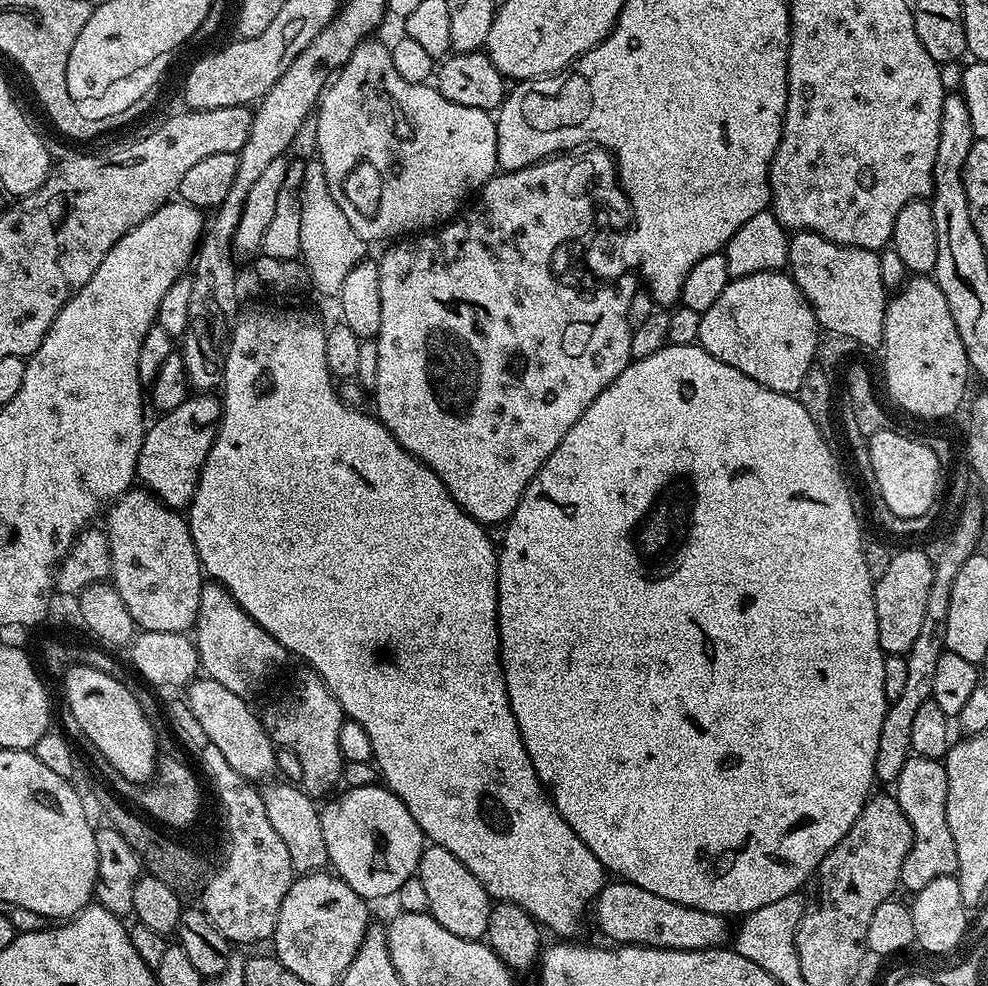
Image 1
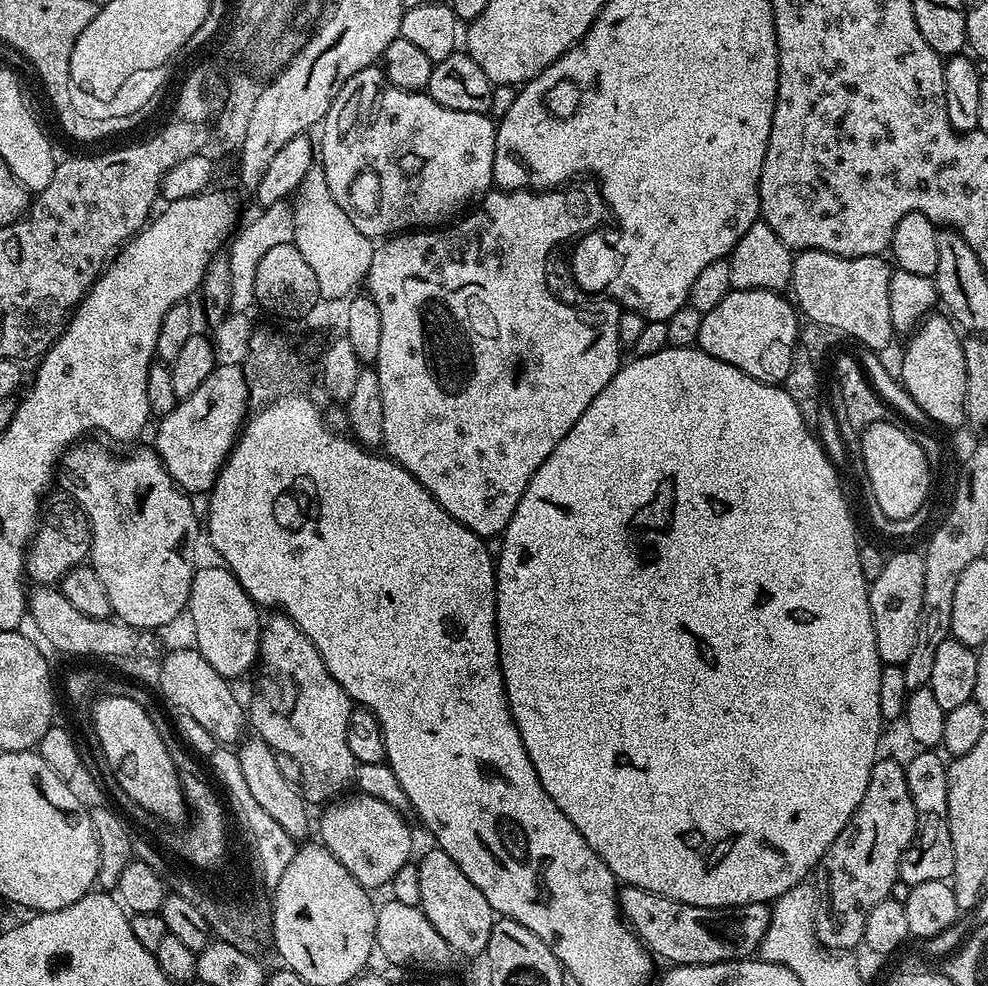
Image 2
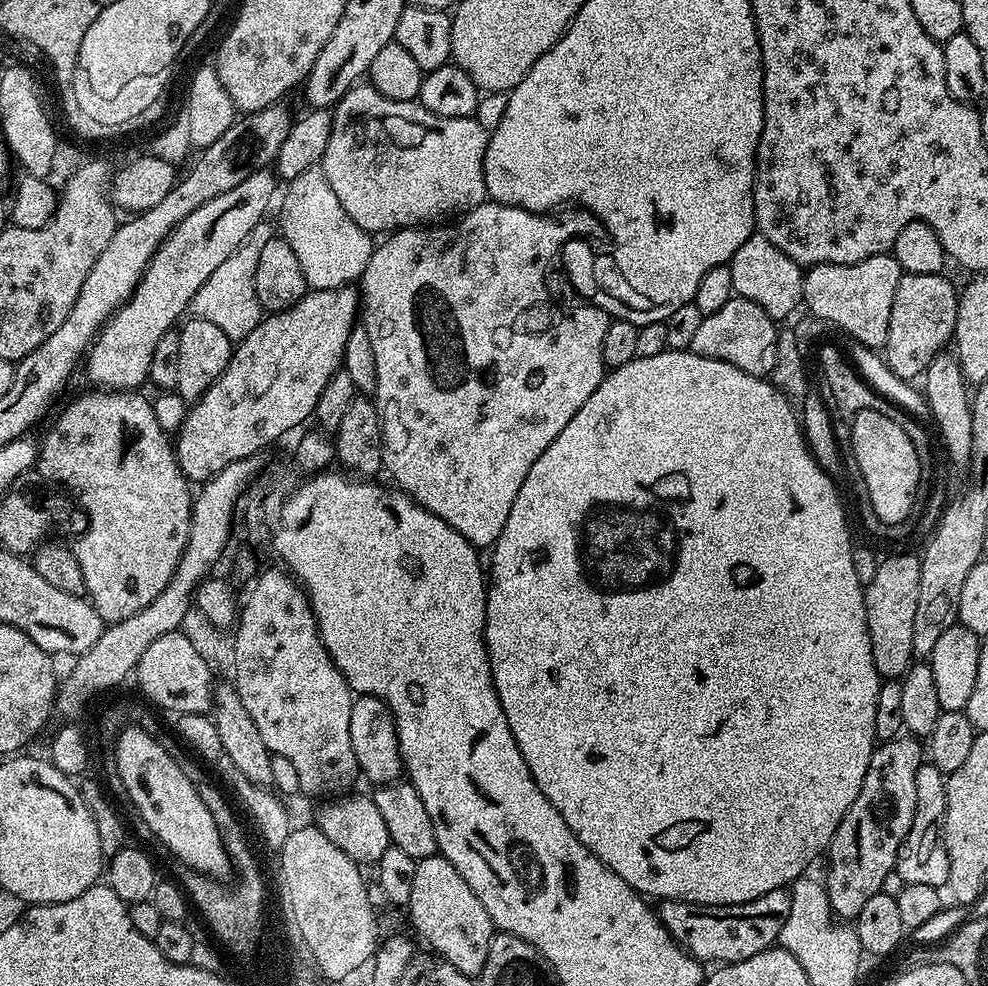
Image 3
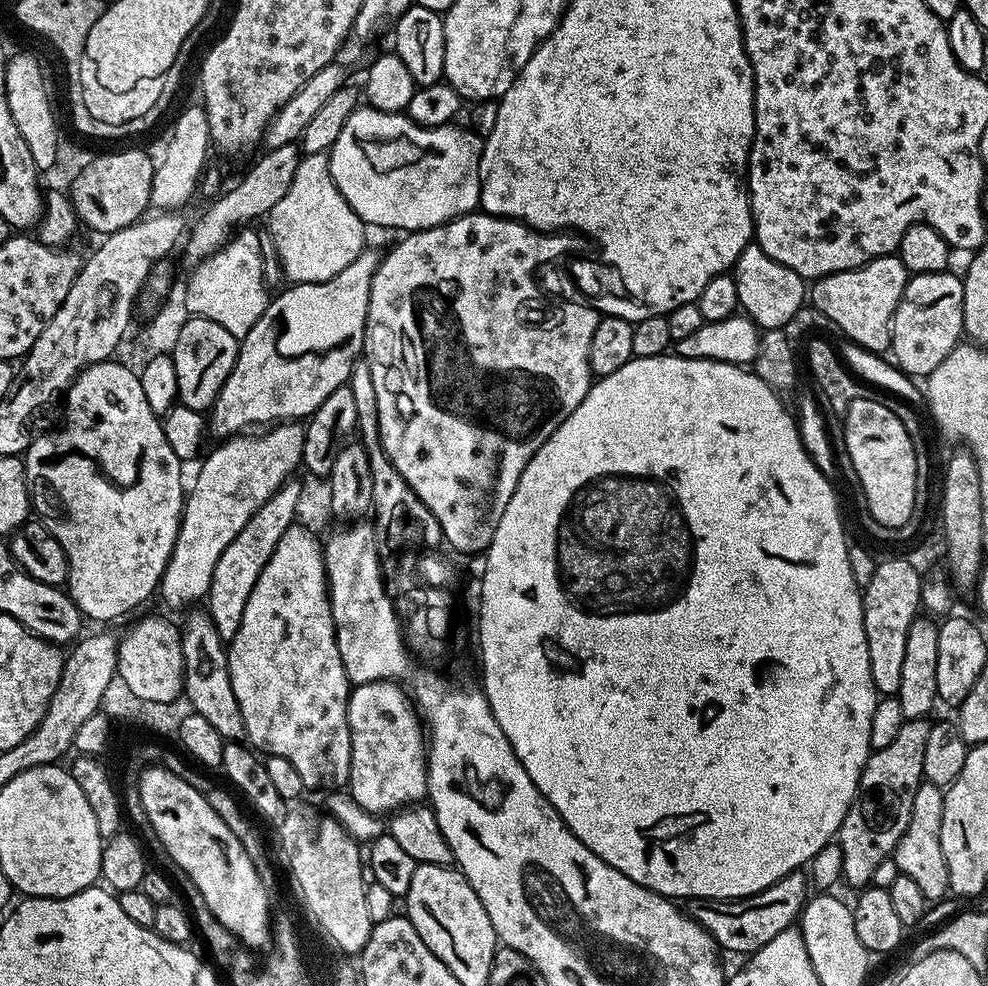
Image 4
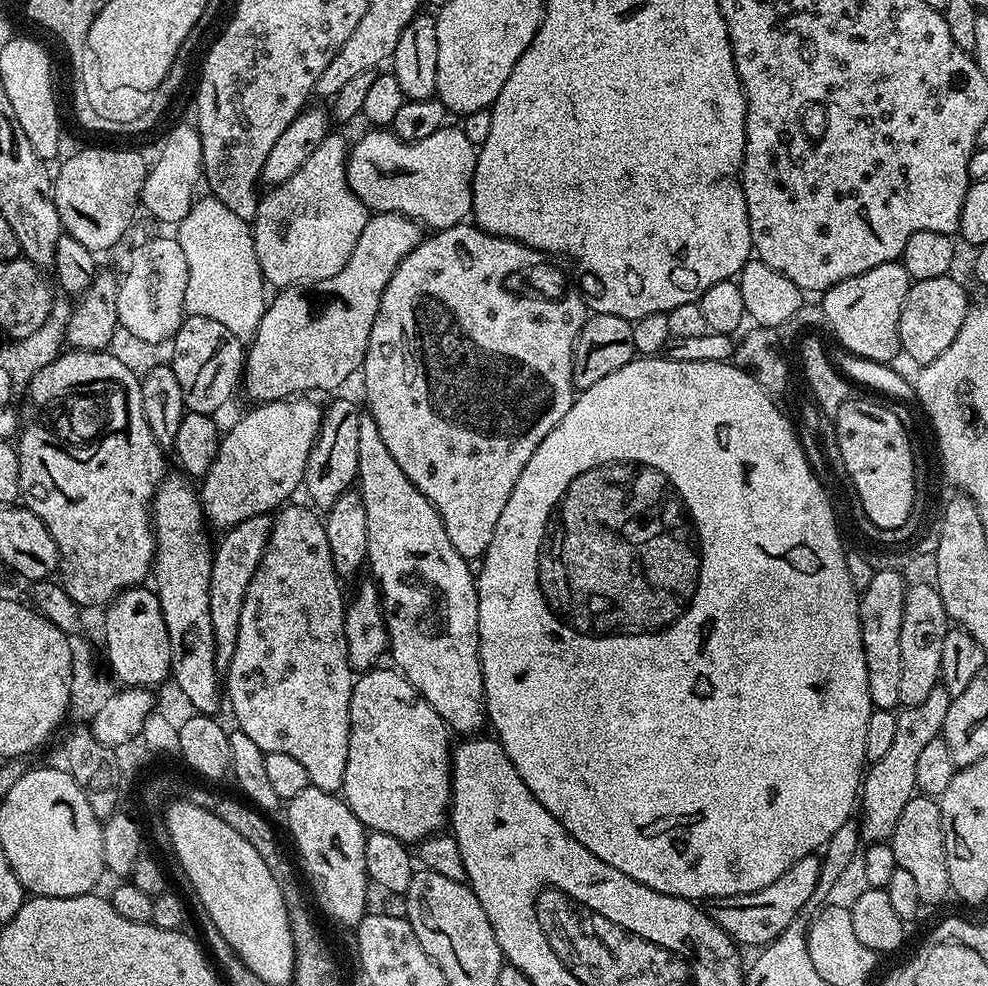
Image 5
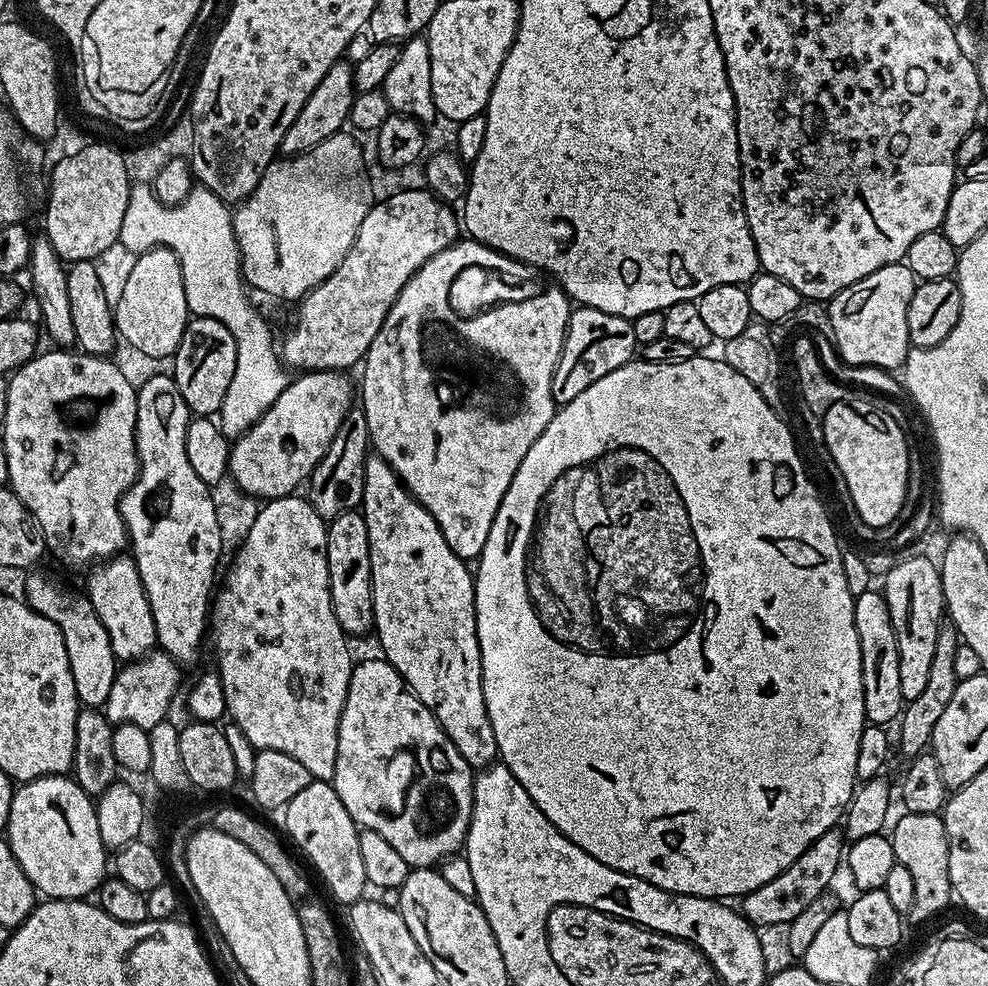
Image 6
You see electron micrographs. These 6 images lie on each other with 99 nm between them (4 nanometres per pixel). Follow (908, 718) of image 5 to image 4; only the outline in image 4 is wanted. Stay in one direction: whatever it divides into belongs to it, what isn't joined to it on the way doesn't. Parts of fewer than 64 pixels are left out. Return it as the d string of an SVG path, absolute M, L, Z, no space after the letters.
M927 719L905 720L902 730L898 730L898 738L894 738L890 746L882 746L869 755L860 775L856 803L850 806L838 833L844 871L842 880L849 888L860 890L872 884L874 872L895 853L906 826L910 826L914 794L918 794L918 786L924 780L922 761L931 729L932 724Z

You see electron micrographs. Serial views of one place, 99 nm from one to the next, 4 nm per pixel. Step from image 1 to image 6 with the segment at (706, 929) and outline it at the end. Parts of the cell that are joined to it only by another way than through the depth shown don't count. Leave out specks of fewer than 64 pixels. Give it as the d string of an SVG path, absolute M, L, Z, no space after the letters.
M833 830L822 834L822 838L810 842L810 846L806 846L806 850L799 856L798 862L782 870L782 874L778 874L774 882L766 882L766 886L758 886L758 890L743 896L738 904L739 911L744 913L744 917L753 926L761 926L760 924L765 924L768 928L774 927L775 924L788 926L812 902L828 892L834 870L845 863L845 860L846 837L843 831Z

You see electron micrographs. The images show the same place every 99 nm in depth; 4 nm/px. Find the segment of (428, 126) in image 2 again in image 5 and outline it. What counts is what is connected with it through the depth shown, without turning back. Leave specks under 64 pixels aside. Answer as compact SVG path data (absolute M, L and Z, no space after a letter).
M463 127L439 128L437 132L430 134L430 138L422 138L422 142L413 144L400 140L391 130L368 131L372 132L366 133L357 144L353 143L348 153L348 185L369 210L373 213L397 212L410 216L428 230L453 228L469 219L478 148L470 142L470 138L466 138Z

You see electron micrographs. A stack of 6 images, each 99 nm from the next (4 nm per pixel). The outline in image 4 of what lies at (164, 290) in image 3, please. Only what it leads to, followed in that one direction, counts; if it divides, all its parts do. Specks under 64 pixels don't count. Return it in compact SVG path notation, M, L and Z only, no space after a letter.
M299 143L269 148L263 154L265 156L258 157L253 162L252 169L225 196L215 197L217 200L201 214L200 221L193 228L191 225L182 244L189 265L195 266L205 260L211 252L216 252L223 244L227 244L237 230L251 225L248 224L251 220L256 220L259 216L260 219L267 217L270 209L282 199L282 194L290 190L290 182L294 182L294 174L298 170L302 155Z

